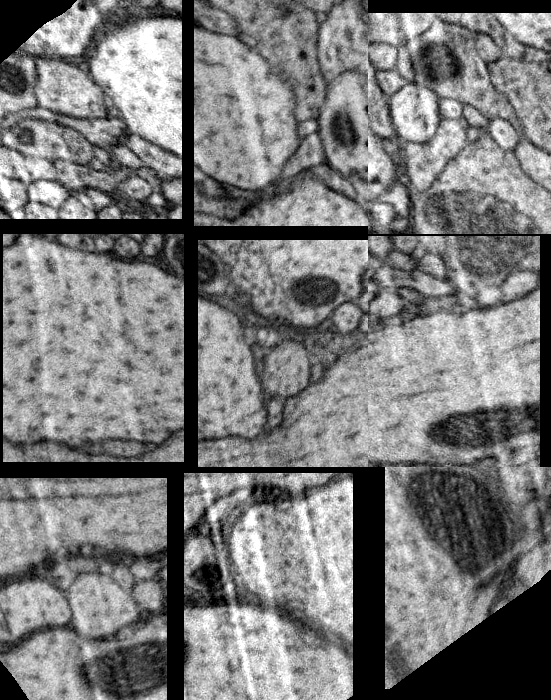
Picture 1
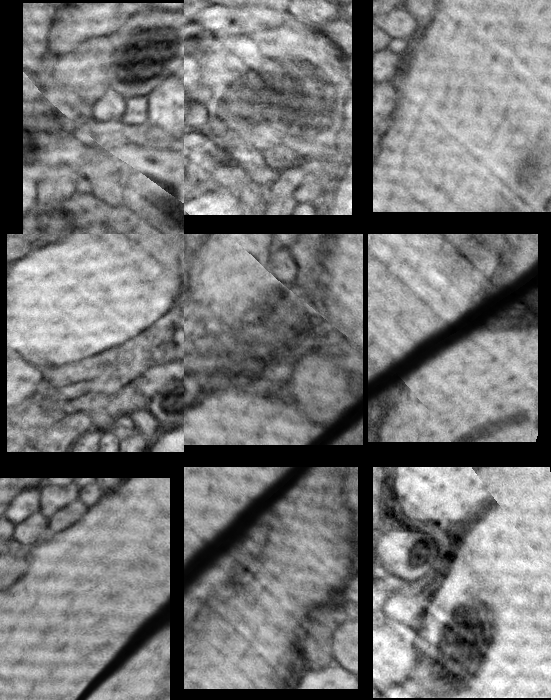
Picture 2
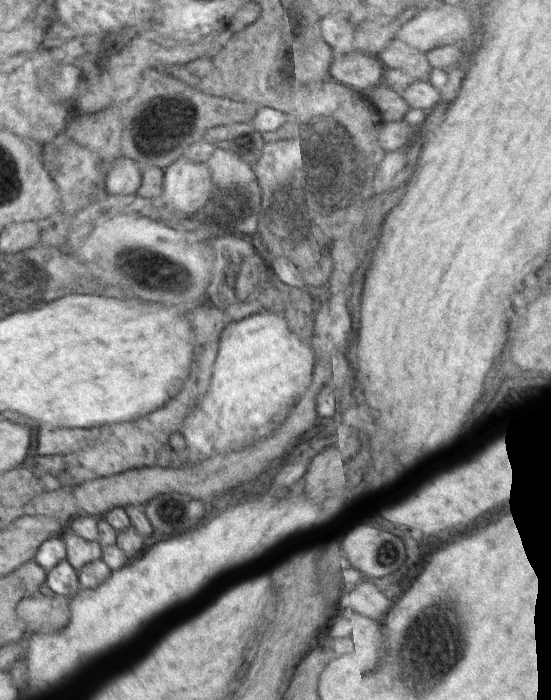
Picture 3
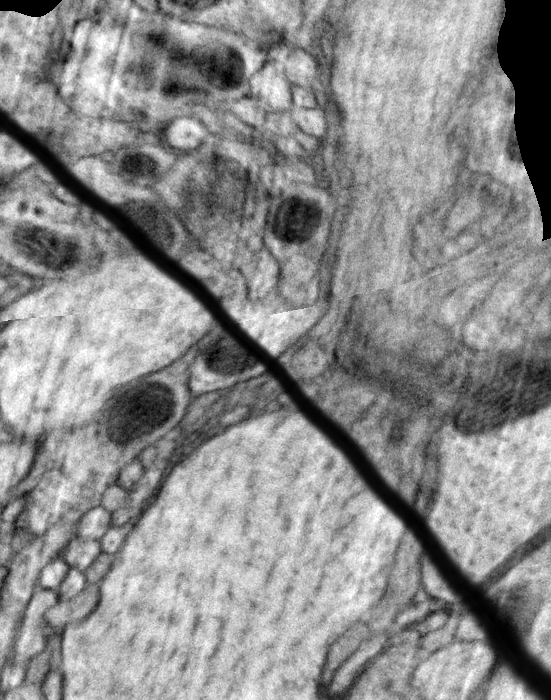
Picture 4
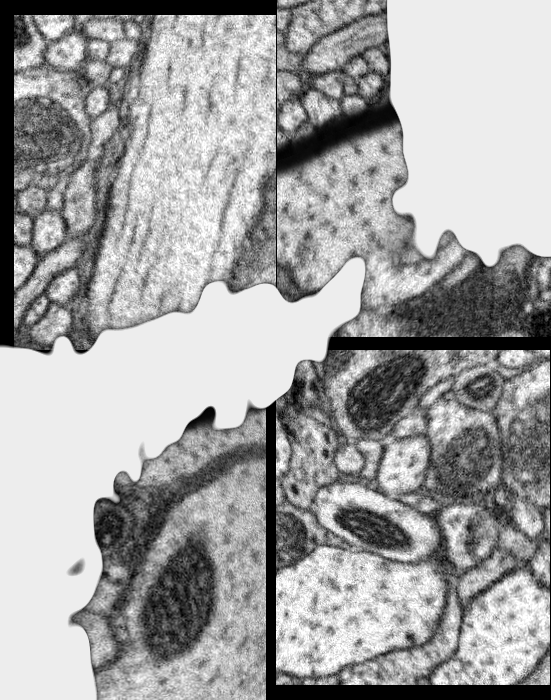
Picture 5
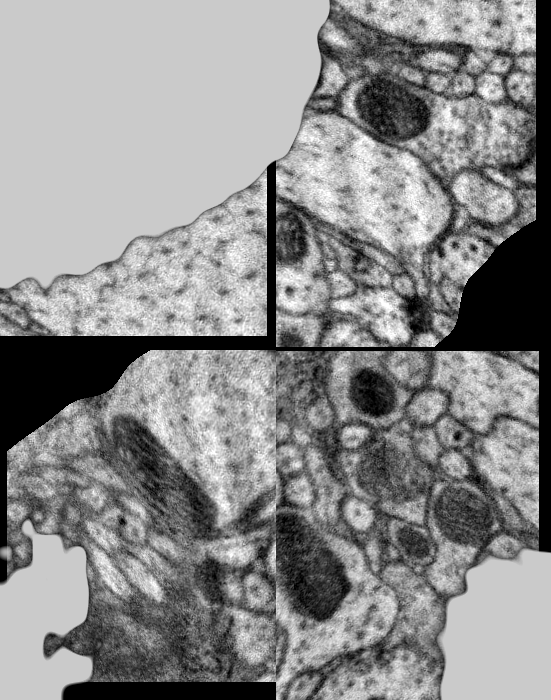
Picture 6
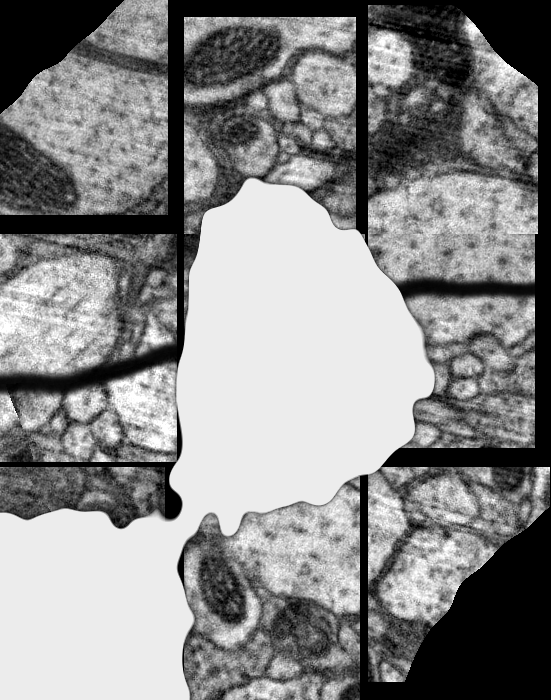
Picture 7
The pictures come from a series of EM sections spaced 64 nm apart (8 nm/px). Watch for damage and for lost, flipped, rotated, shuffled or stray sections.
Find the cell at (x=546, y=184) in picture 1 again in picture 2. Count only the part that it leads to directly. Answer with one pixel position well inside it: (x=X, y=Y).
(x=260, y=18)

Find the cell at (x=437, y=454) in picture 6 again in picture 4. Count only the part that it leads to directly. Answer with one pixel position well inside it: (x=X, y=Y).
(x=229, y=255)

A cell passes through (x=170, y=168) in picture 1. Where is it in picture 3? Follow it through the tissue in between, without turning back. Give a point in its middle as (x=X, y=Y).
(x=53, y=440)

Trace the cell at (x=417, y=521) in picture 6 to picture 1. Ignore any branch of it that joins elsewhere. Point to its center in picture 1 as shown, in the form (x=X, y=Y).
(x=492, y=224)

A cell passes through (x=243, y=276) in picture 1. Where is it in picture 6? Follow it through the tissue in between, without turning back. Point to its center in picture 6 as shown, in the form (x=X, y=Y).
(x=484, y=384)

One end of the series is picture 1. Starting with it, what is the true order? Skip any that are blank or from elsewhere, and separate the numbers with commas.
1, 2, 3, 5, 7, 4, 6

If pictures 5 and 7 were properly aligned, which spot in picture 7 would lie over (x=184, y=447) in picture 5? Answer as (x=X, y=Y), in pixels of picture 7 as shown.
(x=145, y=97)

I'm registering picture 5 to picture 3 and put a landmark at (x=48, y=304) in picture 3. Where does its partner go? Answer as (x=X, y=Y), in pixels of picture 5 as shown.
(x=307, y=555)

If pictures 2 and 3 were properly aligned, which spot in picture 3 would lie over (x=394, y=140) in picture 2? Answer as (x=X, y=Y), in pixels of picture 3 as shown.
(x=397, y=219)

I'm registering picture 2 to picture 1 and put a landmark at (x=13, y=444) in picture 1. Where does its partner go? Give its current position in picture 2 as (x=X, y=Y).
(x=194, y=619)

